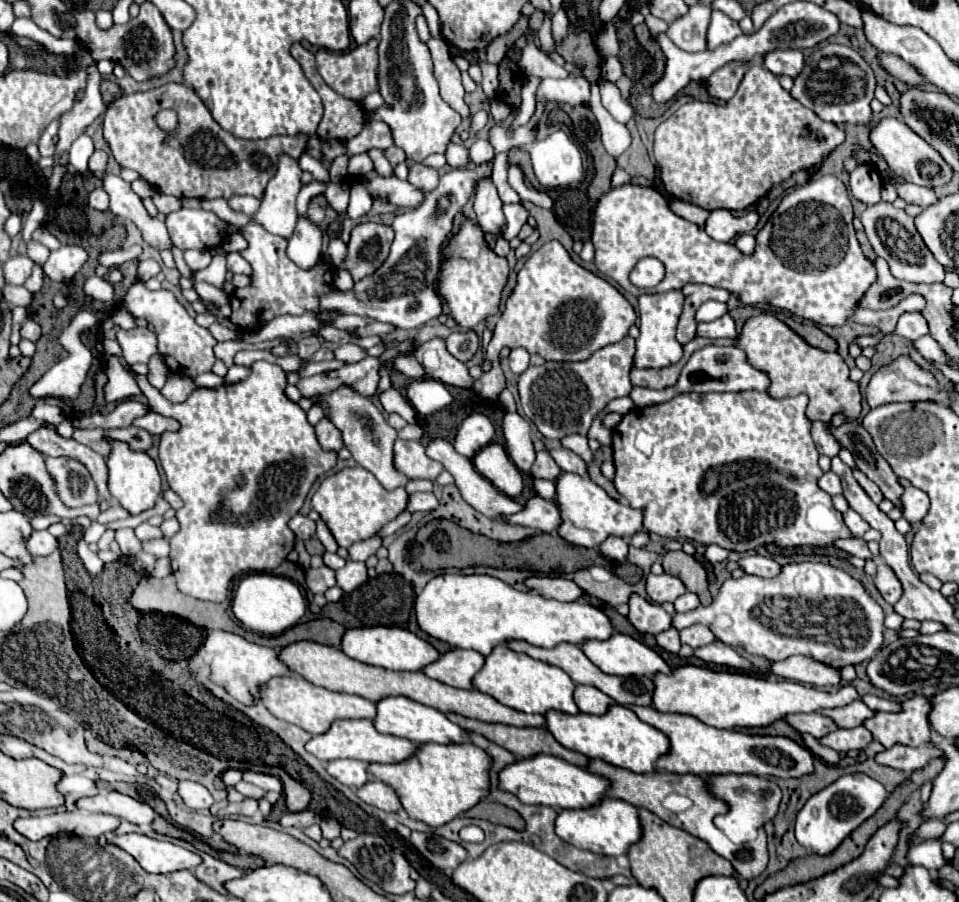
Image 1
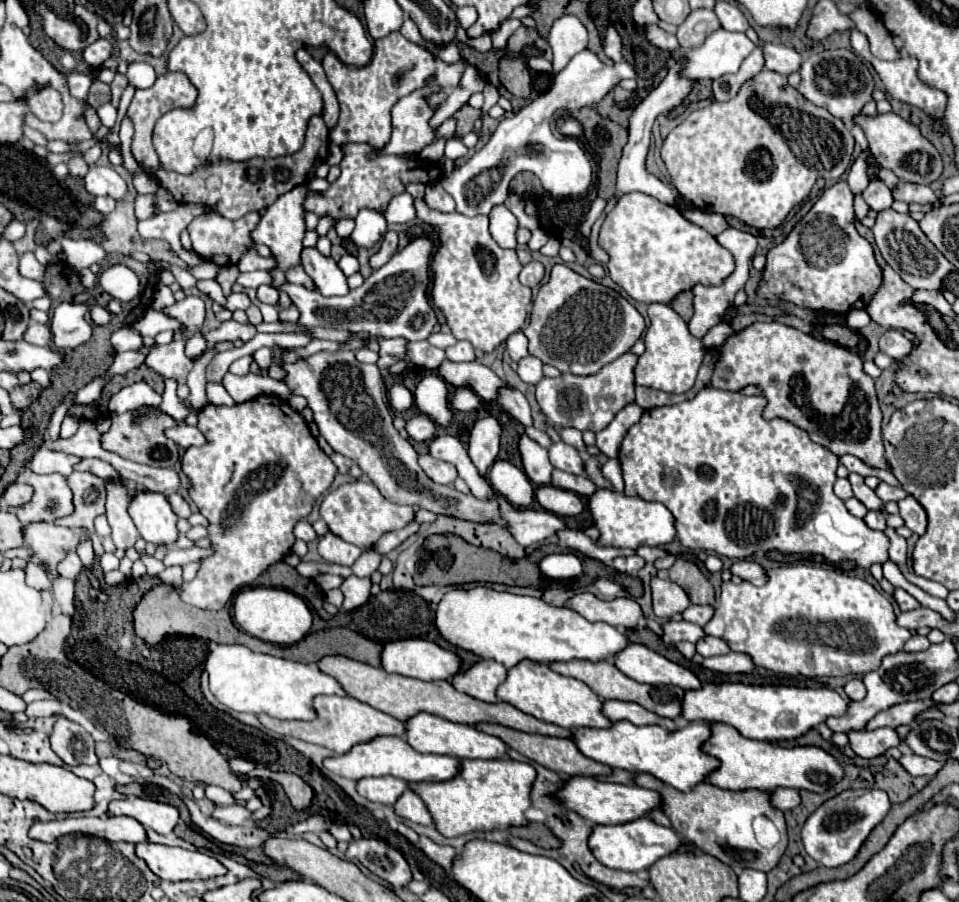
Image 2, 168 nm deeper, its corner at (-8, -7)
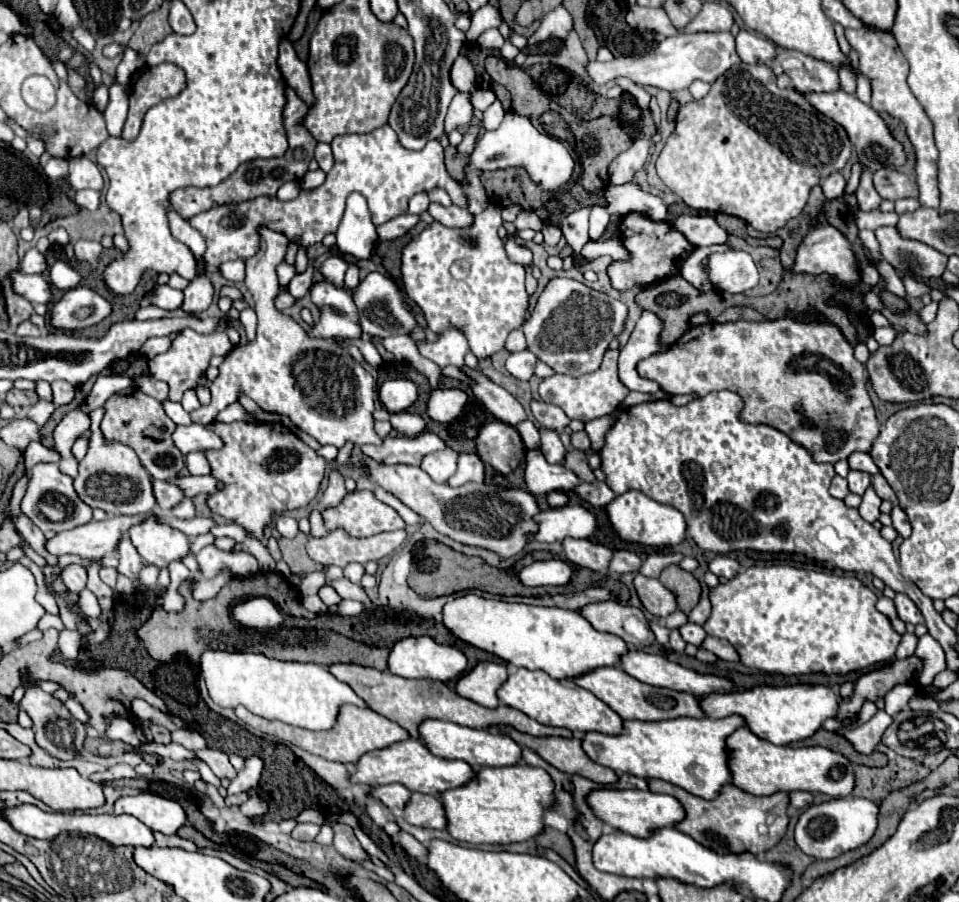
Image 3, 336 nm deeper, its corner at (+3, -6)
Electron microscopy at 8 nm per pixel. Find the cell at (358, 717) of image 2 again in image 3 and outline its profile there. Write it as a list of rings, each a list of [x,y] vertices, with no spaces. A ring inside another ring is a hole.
[[[342,705],[336,717],[336,723],[330,731],[308,731],[308,729],[300,729],[300,727],[292,727],[292,725],[284,725],[280,721],[268,721],[262,719],[258,715],[252,715],[248,709],[244,707],[236,707],[236,715],[250,727],[268,733],[268,735],[276,735],[286,743],[292,743],[296,747],[302,747],[308,753],[320,755],[324,759],[330,761],[338,761],[338,763],[356,763],[360,755],[374,751],[374,749],[382,749],[388,747],[396,741],[404,741],[408,739],[408,731],[404,731],[400,725],[396,725],[394,721],[386,719],[384,715],[372,711],[370,707],[356,707],[356,705]]]

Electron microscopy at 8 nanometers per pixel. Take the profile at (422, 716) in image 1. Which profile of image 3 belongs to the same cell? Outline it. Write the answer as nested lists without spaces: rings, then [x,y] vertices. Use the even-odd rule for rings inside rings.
[[[426,719],[418,727],[422,745],[438,757],[444,759],[460,759],[466,761],[470,767],[504,767],[504,765],[516,765],[520,761],[520,745],[516,745],[506,735],[492,735],[484,729],[470,729],[462,727],[450,721],[438,721],[438,719]]]

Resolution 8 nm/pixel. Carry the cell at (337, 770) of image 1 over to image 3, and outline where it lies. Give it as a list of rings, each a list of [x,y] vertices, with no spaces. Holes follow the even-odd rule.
[[[396,783],[396,785],[378,785],[378,787],[372,787],[372,789],[370,789],[370,795],[372,795],[374,799],[382,801],[388,809],[392,809],[392,807],[402,809],[402,807],[406,805],[406,801],[410,799],[410,791],[408,791],[404,785],[400,785],[400,783]]]

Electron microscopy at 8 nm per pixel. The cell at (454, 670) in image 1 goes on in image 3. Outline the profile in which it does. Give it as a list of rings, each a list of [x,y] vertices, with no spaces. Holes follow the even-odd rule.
[[[484,661],[456,681],[456,693],[482,707],[498,707],[500,701],[496,691],[506,681],[506,677],[508,673],[502,663]]]

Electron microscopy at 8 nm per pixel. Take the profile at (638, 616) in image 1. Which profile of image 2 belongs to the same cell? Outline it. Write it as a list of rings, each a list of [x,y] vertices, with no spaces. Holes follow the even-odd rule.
[[[669,620],[669,622],[663,624],[663,628],[665,628],[665,636],[663,636],[665,644],[675,644],[679,640],[689,640],[689,642],[695,644],[695,642],[699,642],[705,636],[701,626],[685,622],[685,620],[681,620],[681,622]]]

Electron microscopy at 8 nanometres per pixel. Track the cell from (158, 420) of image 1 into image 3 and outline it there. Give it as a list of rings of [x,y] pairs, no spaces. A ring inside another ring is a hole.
[[[186,425],[186,427],[176,427],[172,433],[174,445],[186,455],[190,451],[204,451],[204,449],[220,449],[222,441],[216,437],[216,433],[208,431],[204,425]]]

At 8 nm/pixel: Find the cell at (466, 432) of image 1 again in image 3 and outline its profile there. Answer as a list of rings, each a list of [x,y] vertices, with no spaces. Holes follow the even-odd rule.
[[[460,453],[458,457],[458,469],[456,473],[448,479],[450,487],[460,487],[468,481],[474,481],[474,475],[478,475],[476,483],[482,483],[484,479],[484,463],[476,453]]]

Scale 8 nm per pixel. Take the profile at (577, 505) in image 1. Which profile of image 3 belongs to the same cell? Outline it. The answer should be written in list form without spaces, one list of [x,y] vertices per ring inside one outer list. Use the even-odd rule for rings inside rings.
[[[626,491],[622,495],[616,495],[604,509],[606,509],[612,531],[622,541],[652,545],[652,547],[666,547],[666,545],[678,545],[686,537],[684,533],[686,525],[684,525],[682,513],[678,509],[672,509],[670,505],[656,503],[654,499],[646,497],[640,491]]]

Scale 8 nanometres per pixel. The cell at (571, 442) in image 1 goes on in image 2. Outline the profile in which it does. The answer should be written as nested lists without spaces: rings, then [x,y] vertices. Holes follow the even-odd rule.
[[[565,426],[565,428],[559,428],[559,436],[561,436],[561,440],[563,440],[565,444],[575,446],[579,452],[585,450],[585,442],[583,442],[579,430],[575,430],[575,428],[567,428],[567,426]]]

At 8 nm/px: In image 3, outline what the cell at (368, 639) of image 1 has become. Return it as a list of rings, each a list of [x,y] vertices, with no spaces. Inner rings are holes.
[[[406,637],[394,643],[388,655],[388,671],[406,679],[434,679],[452,681],[466,671],[466,657],[450,645],[438,645],[430,637]]]

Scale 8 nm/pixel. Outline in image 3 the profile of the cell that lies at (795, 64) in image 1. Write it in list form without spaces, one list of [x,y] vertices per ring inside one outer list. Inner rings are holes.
[[[740,31],[736,37],[736,51],[744,63],[764,65],[776,57],[776,45],[764,37],[756,37],[750,31]]]

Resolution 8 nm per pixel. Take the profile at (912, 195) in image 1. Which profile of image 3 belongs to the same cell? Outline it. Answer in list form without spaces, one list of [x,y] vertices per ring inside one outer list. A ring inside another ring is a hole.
[[[880,169],[874,173],[874,187],[882,199],[902,199],[902,197],[916,197],[918,185],[908,175],[896,169]]]

